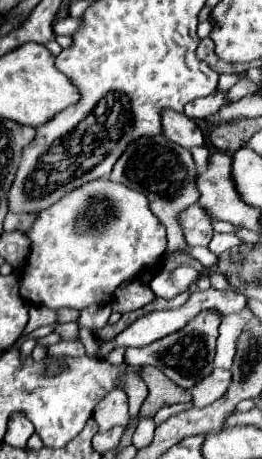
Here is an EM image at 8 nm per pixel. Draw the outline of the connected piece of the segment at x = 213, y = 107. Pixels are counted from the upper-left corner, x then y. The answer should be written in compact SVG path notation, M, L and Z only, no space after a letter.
M215 90L210 95L203 97L203 99L195 99L191 103L185 105L185 113L191 117L191 119L205 119L205 117L211 117L215 115L221 107L229 105L227 101L226 93Z

